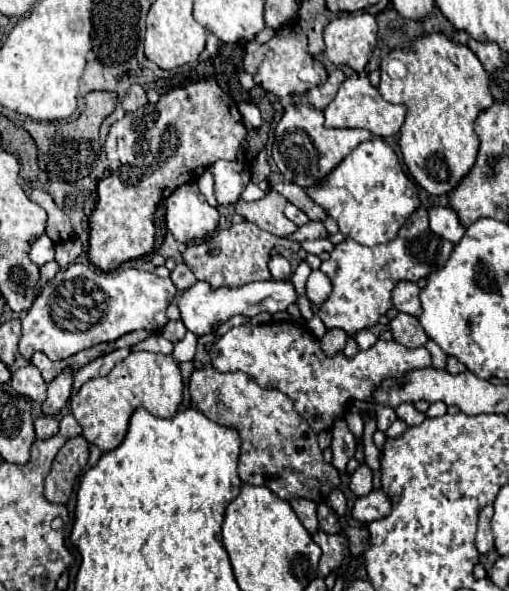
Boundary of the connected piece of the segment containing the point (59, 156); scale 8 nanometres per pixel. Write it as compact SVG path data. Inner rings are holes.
M96 90L86 94L86 108L76 118L76 122L40 122L40 120L24 120L24 128L30 132L38 146L38 164L48 174L46 190L54 198L54 202L64 208L68 198L68 184L80 182L80 178L86 178L88 170L94 170L94 164L100 156L100 142L98 142L98 130L102 120L116 108L118 96L116 92Z

